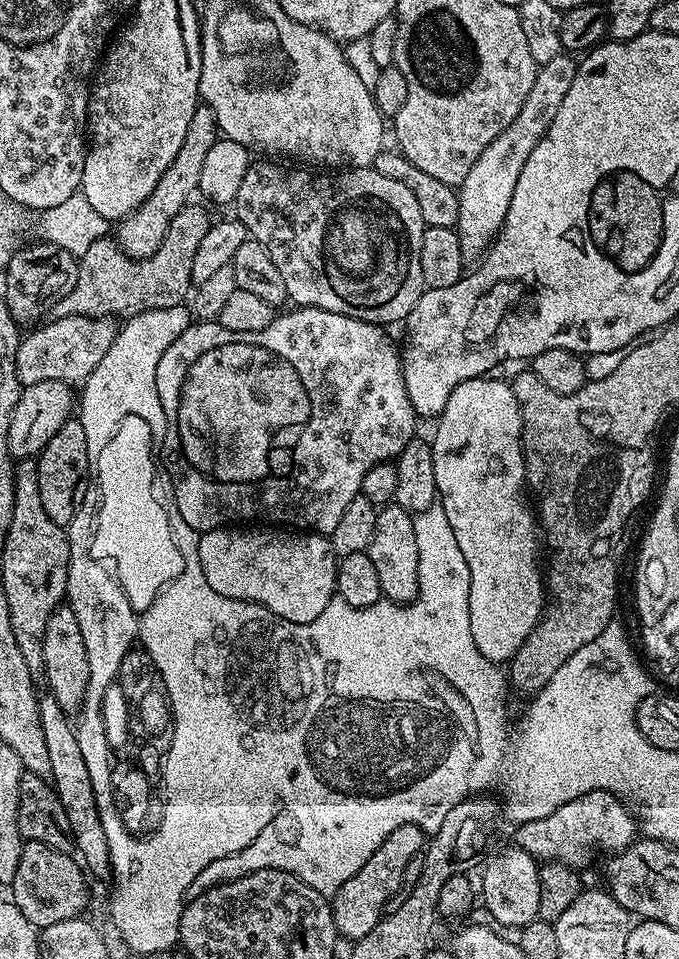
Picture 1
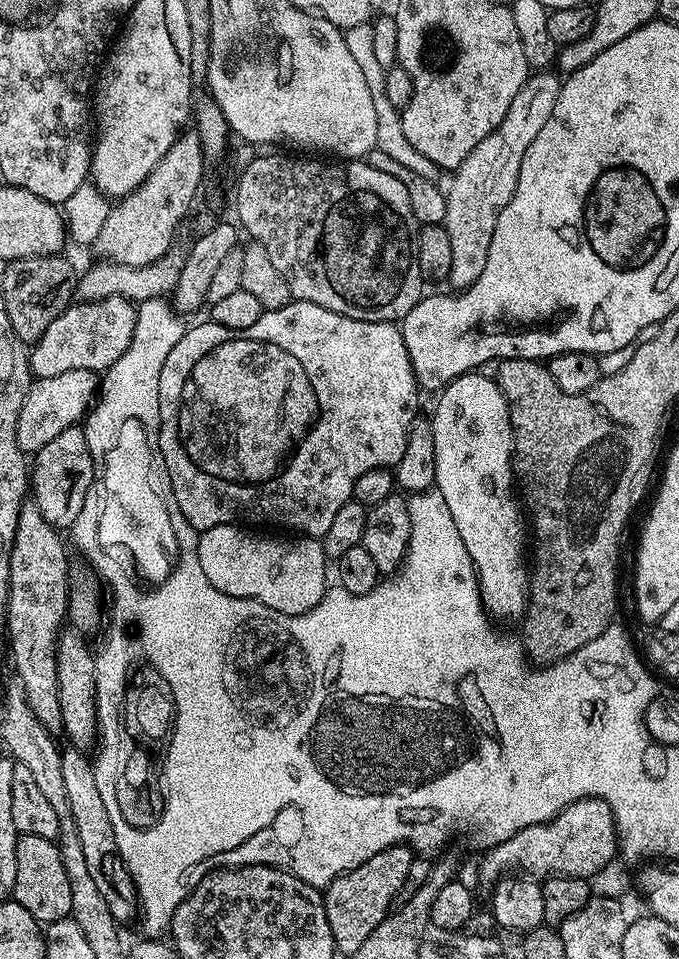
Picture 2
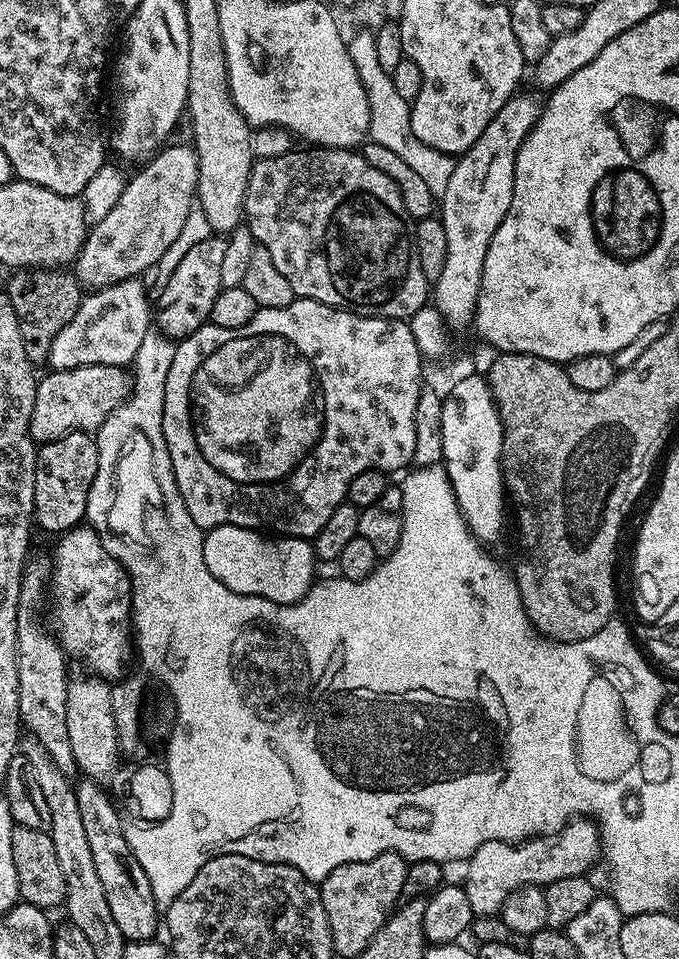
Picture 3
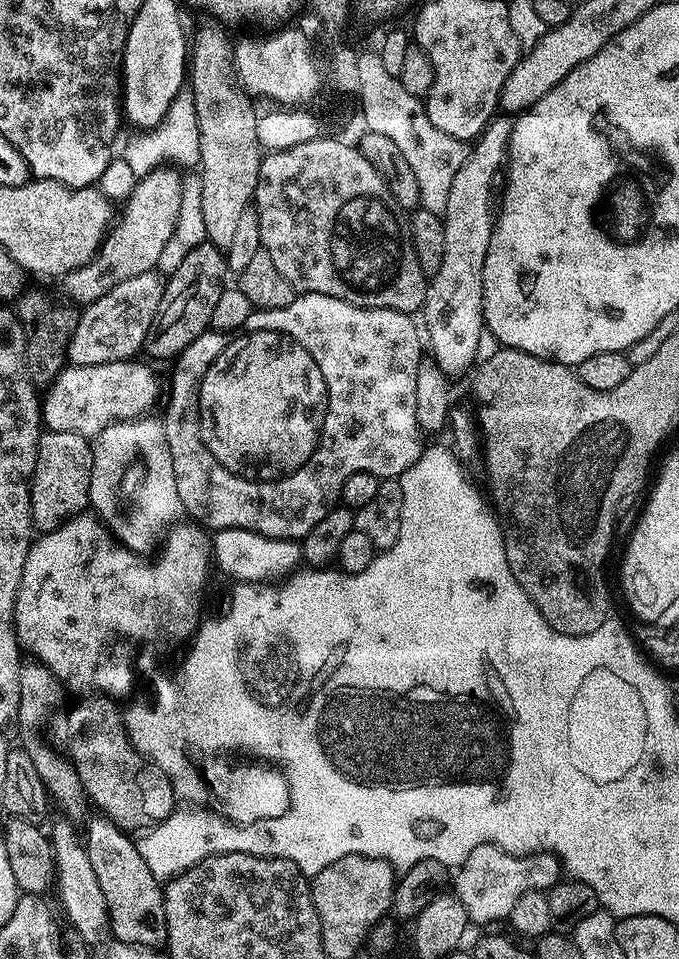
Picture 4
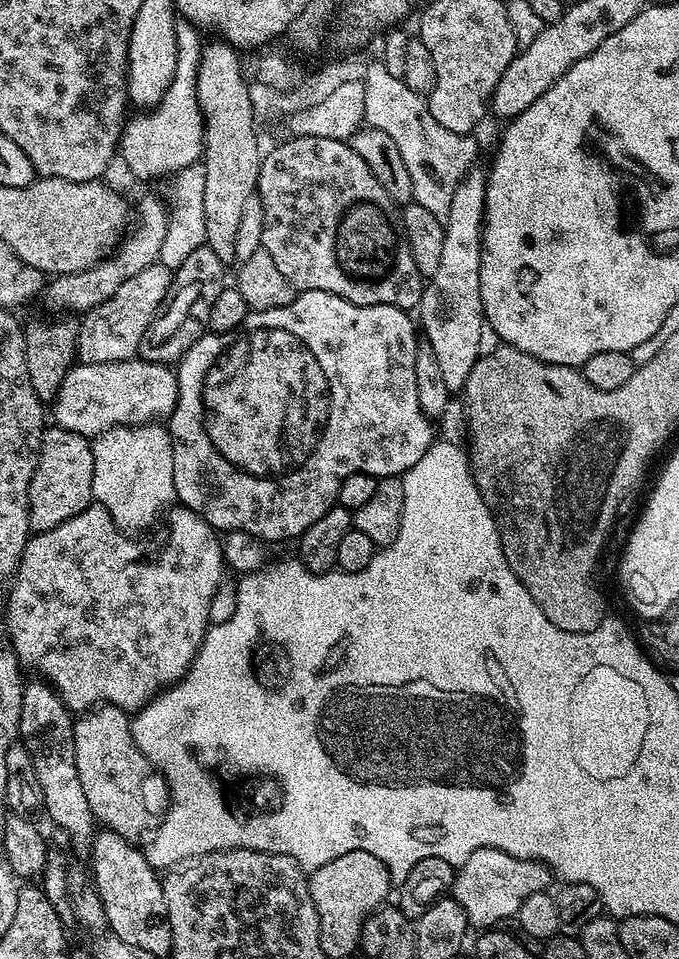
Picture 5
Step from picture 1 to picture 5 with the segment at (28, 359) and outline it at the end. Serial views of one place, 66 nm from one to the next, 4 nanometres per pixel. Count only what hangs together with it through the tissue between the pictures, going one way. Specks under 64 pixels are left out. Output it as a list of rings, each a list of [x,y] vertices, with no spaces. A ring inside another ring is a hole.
[[[159,262],[146,266],[142,274],[122,282],[106,302],[83,313],[80,333],[76,335],[76,354],[79,363],[105,364],[133,359],[139,353],[140,343],[156,313],[164,307],[174,288],[173,269]]]

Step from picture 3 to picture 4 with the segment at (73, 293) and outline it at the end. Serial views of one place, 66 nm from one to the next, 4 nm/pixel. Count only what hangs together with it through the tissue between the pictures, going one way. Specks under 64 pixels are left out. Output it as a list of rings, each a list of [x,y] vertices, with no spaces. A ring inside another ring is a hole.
[[[30,288],[16,296],[14,311],[24,331],[24,361],[32,383],[47,386],[66,367],[66,349],[68,340],[76,329],[78,312],[77,309],[72,309],[75,307],[71,303],[63,299],[55,300],[50,293],[43,292],[40,288]]]

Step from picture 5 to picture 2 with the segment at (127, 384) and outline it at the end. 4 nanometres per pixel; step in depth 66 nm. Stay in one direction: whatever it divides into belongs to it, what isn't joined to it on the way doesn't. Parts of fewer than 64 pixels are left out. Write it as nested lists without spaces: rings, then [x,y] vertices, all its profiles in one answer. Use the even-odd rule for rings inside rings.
[[[66,370],[66,374],[54,374],[50,378],[39,378],[26,394],[26,402],[22,404],[22,414],[18,416],[18,446],[26,454],[35,454],[50,442],[50,438],[58,438],[62,430],[77,427],[87,417],[98,396],[98,376],[90,370]]]

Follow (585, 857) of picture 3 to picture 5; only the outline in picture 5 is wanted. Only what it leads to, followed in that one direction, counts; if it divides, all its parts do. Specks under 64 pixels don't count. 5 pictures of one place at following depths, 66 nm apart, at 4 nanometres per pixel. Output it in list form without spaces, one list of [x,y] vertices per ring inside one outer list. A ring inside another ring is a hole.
[[[479,848],[474,850],[474,854],[470,854],[470,858],[466,858],[464,864],[456,868],[456,883],[452,885],[450,892],[462,906],[468,923],[473,929],[492,930],[503,925],[500,924],[503,920],[511,921],[522,906],[522,902],[526,902],[530,894],[545,891],[551,880],[554,880],[552,869],[538,860],[519,860],[497,848]]]

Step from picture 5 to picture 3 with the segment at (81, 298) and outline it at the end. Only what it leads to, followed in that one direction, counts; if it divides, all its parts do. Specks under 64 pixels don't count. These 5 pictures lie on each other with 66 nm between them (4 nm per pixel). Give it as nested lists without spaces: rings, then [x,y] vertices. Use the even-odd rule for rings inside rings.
[[[169,143],[160,149],[143,165],[141,172],[131,174],[122,196],[111,207],[110,212],[100,221],[91,225],[84,245],[74,261],[74,275],[81,289],[95,290],[108,288],[123,280],[143,277],[143,272],[155,269],[156,263],[174,243],[174,238],[181,234],[186,225],[187,215],[194,211],[197,203],[196,187],[198,186],[198,158],[191,143]]]

